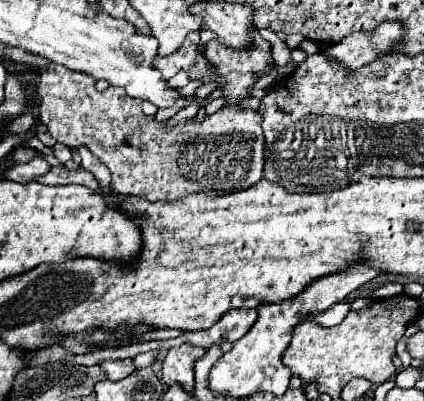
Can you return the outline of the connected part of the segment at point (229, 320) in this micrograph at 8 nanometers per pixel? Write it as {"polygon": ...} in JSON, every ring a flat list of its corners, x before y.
{"polygon":[[251,308,251,310,229,310,215,326,211,326,207,330,197,330,197,332,185,332,183,336,171,340,171,344,173,346,193,344,193,346,209,348,209,346,221,344,225,340,237,342,239,338,243,338,251,330,255,320,257,320,255,308]]}

